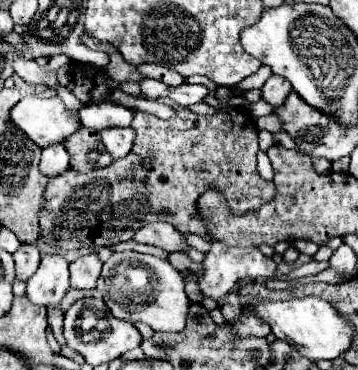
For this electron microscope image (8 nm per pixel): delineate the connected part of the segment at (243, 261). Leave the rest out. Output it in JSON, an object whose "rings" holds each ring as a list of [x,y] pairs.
{"rings":[[[209,235],[209,241],[213,243],[213,247],[203,261],[205,273],[203,273],[203,277],[199,277],[199,287],[205,297],[211,297],[213,301],[221,301],[235,287],[235,283],[245,277],[257,279],[257,277],[273,277],[275,275],[273,259],[265,257],[257,247],[227,247],[221,241],[215,241],[211,235]]]}

